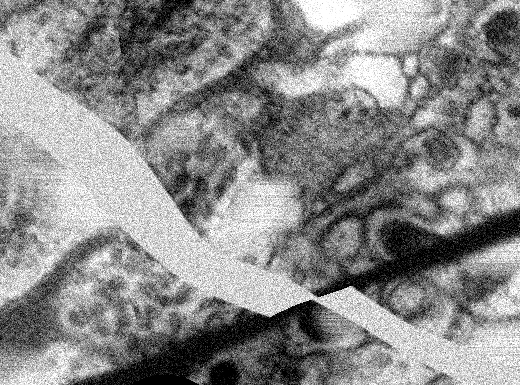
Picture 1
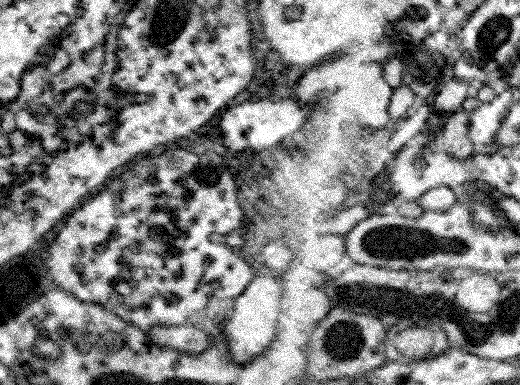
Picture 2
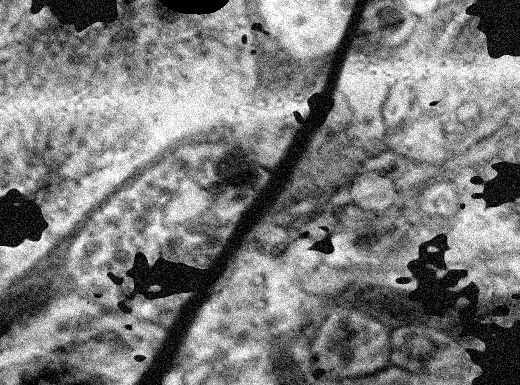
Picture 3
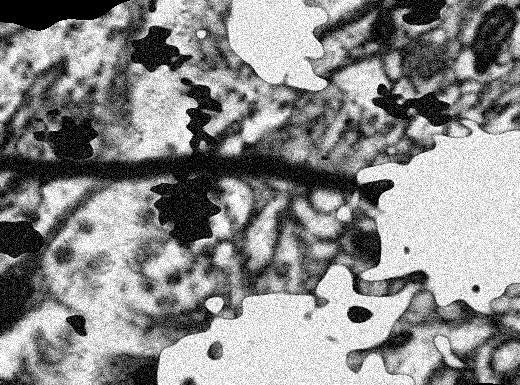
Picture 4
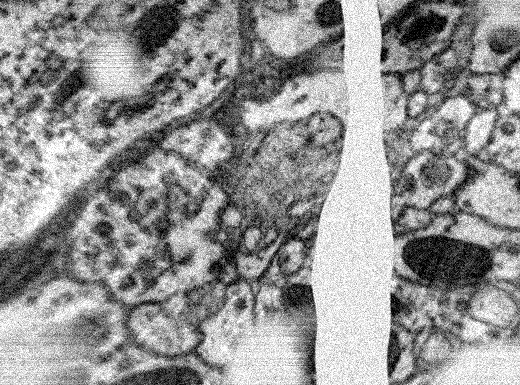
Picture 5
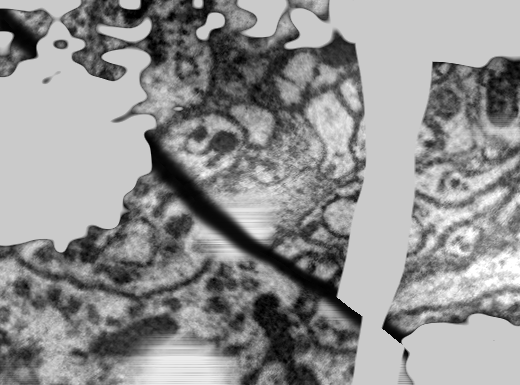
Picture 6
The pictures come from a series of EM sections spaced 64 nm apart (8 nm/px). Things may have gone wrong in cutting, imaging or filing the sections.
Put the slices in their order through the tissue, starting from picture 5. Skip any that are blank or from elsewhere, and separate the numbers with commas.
5, 1, 2, 4, 3, 6

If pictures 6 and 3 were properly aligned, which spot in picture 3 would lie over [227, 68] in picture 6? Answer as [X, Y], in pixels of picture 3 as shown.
[276, 67]

